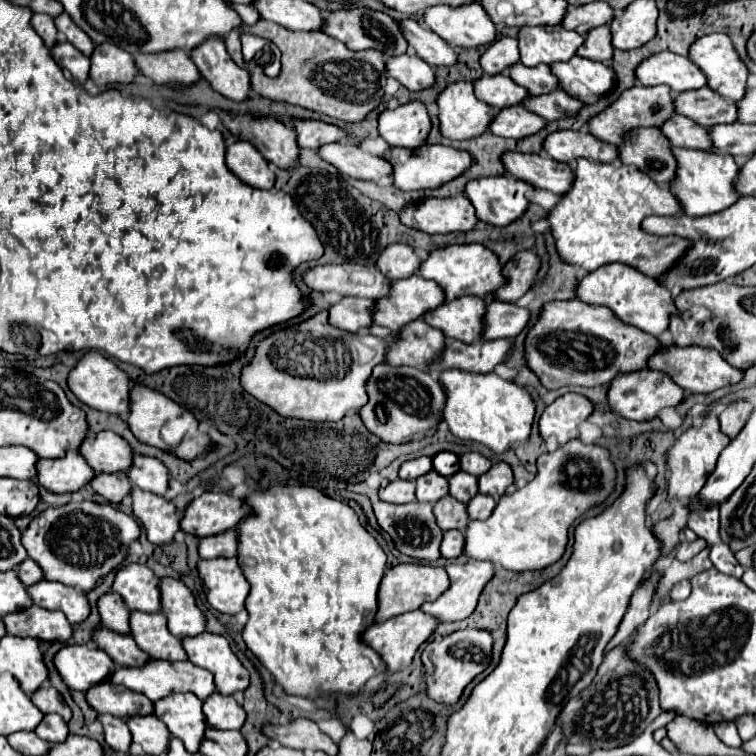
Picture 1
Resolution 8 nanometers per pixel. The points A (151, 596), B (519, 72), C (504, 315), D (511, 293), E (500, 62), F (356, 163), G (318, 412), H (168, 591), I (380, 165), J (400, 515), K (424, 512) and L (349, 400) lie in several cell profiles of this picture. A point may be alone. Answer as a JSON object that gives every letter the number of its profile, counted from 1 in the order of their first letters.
{"A":1,"B":2,"C":3,"D":4,"E":5,"F":6,"G":7,"H":8,"I":6,"J":9,"K":9,"L":7}

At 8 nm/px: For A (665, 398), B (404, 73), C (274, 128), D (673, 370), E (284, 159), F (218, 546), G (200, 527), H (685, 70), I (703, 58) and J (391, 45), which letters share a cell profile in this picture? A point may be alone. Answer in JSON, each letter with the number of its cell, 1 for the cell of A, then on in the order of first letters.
{"A":1,"B":2,"C":3,"D":4,"E":3,"F":5,"G":6,"H":7,"I":8,"J":9}

